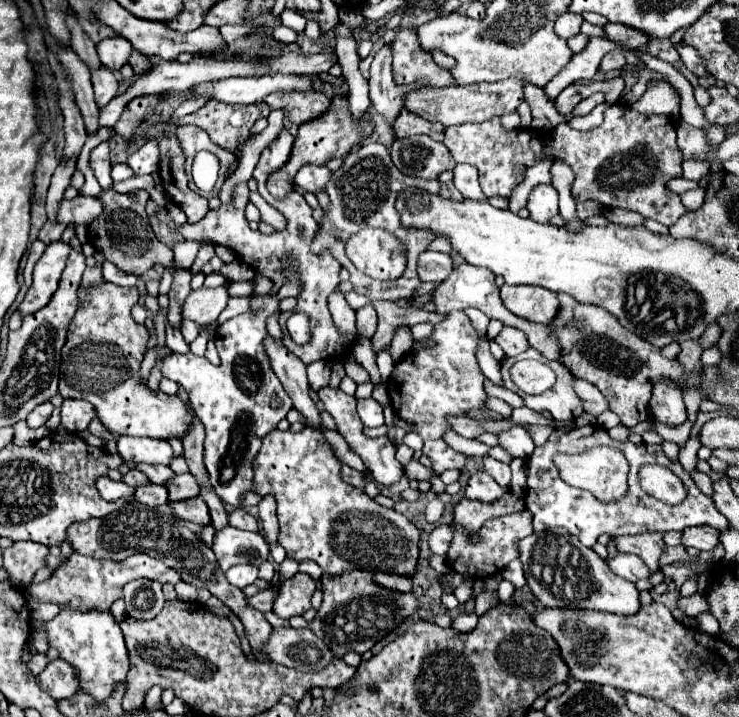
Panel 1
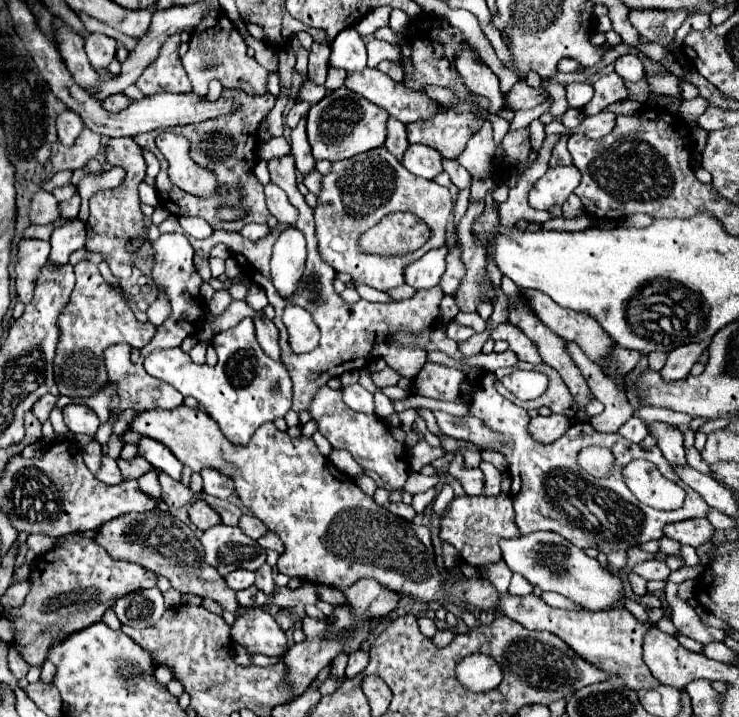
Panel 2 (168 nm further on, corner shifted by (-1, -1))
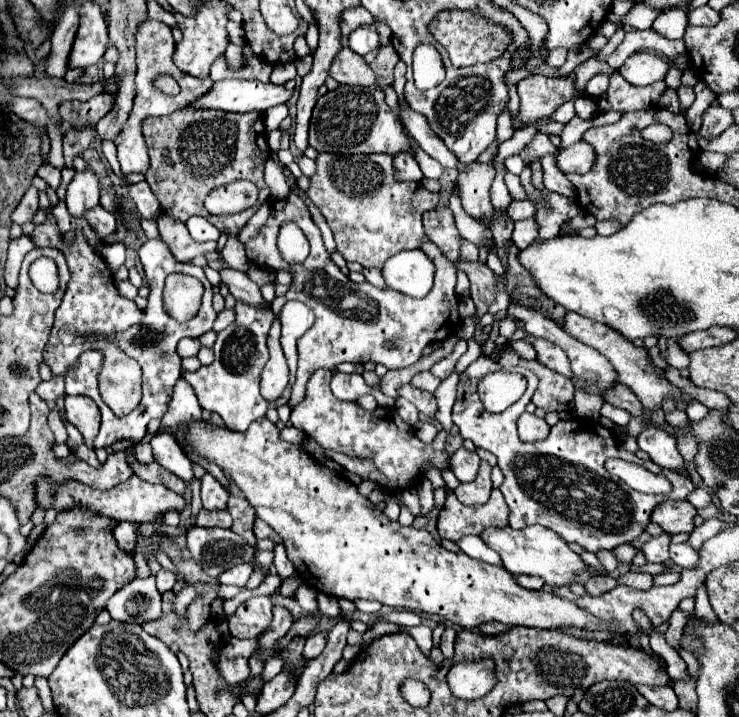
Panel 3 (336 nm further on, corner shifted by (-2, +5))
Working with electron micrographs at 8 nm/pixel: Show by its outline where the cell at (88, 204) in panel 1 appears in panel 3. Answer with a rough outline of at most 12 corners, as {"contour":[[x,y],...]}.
{"contour":[[37,188],[25,192],[11,220],[25,224],[39,208]]}

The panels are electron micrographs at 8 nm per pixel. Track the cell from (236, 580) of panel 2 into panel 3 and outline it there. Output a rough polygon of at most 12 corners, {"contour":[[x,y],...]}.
{"contour":[[237,564],[219,576],[221,584],[245,586],[251,564]]}

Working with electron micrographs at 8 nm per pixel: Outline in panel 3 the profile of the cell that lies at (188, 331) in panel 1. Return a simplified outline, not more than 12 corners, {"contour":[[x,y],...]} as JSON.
{"contour":[[185,338],[177,344],[181,358],[197,356],[201,344],[197,338]]}

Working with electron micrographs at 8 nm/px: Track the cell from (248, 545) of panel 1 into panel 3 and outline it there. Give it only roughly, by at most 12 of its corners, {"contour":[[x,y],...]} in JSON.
{"contour":[[193,526],[185,546],[211,578],[249,562],[253,548],[221,528]]}

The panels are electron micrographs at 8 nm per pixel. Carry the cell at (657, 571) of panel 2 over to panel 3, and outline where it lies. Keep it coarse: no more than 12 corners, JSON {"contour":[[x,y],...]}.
{"contour":[[671,534],[651,536],[643,544],[647,562],[669,560]]}

